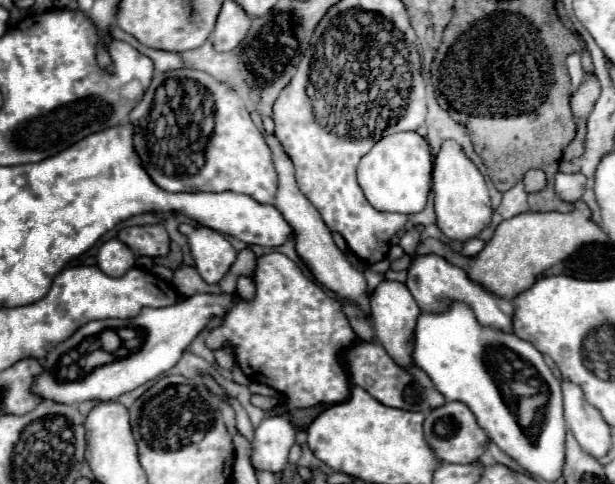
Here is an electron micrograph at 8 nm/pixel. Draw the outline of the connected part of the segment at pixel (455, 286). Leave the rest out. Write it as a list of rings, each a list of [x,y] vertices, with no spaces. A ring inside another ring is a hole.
[[[416,225],[414,229],[406,231],[404,237],[400,239],[400,247],[408,255],[414,255],[414,259],[412,259],[412,263],[408,267],[406,287],[410,289],[412,297],[416,299],[420,309],[424,309],[424,311],[442,311],[444,309],[442,307],[444,299],[458,299],[458,301],[466,301],[474,309],[474,313],[476,313],[476,317],[478,317],[478,321],[482,325],[492,325],[492,327],[510,331],[512,329],[512,311],[514,311],[512,301],[504,299],[504,297],[498,297],[492,291],[484,289],[480,283],[472,281],[462,267],[456,267],[456,265],[448,263],[444,257],[438,257],[434,253],[430,253],[430,255],[416,255],[422,231],[424,231],[424,227]]]

